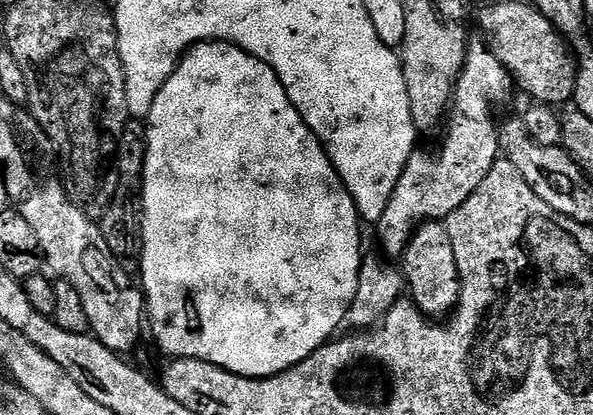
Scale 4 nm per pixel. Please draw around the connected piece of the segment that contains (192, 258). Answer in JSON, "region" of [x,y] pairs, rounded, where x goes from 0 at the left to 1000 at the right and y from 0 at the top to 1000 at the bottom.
{"region":[[[341,99],[324,111],[304,154],[266,219],[246,284],[246,357],[239,429],[239,511],[236,545],[236,677],[246,728],[246,773],[256,783],[256,812],[278,851],[278,863],[319,860],[341,865],[398,899],[405,908],[460,908],[516,865],[536,836],[562,819],[567,790],[582,781],[587,745],[597,730],[607,660],[607,513],[590,460],[577,441],[540,337],[503,277],[496,248],[482,229],[469,181],[384,99]]]}

